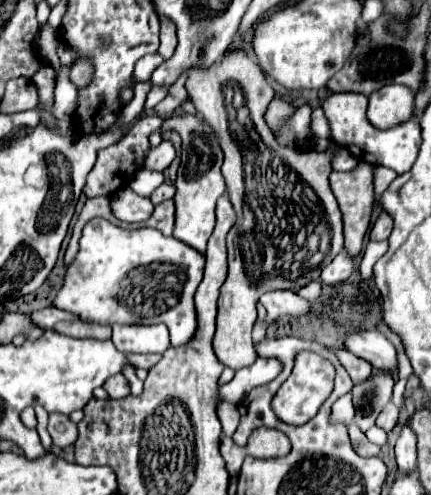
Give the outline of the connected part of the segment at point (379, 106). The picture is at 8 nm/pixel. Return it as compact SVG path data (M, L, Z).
M388 85L368 95L368 121L378 129L390 129L414 115L414 93L408 87Z

